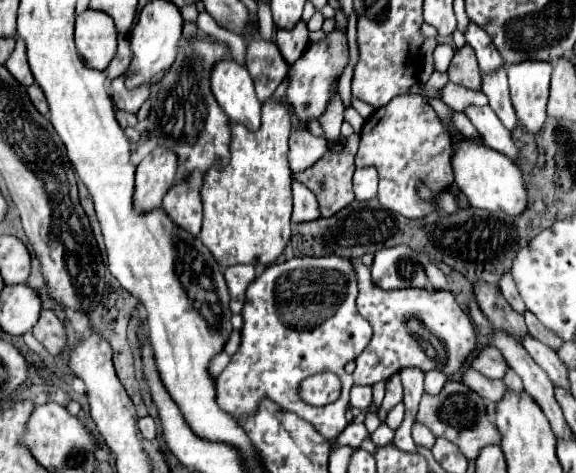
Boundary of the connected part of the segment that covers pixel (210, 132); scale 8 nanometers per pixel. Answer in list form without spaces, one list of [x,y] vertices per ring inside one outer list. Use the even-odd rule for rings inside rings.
[[[197,33],[191,39],[181,39],[177,59],[165,71],[163,79],[153,85],[151,109],[147,117],[147,135],[157,135],[159,147],[177,155],[179,177],[185,179],[189,171],[209,171],[213,165],[225,167],[229,161],[231,121],[211,91],[211,71],[217,61],[227,57],[227,45],[211,35]]]

